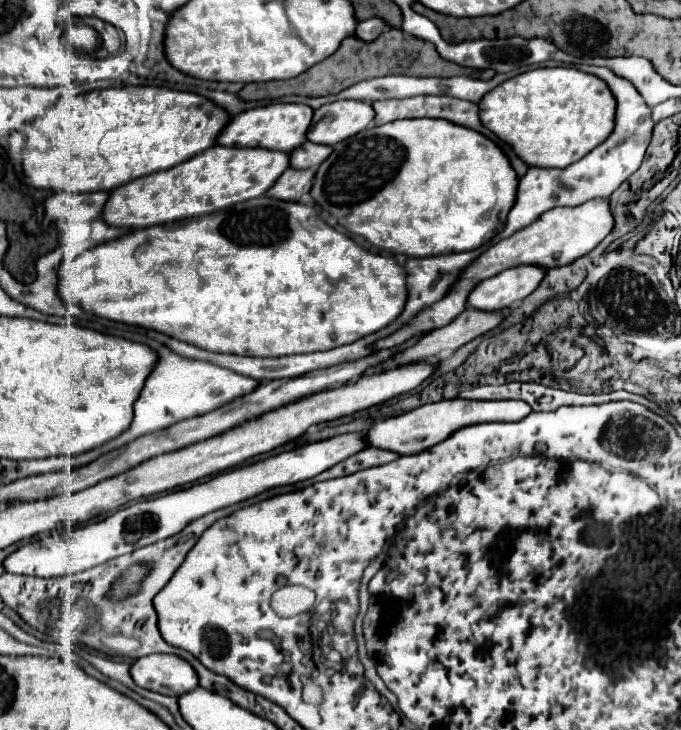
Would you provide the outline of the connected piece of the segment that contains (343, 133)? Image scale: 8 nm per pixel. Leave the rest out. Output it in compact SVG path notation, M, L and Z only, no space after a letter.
M334 101L314 111L308 131L308 141L322 145L336 145L374 121L374 107L362 101Z

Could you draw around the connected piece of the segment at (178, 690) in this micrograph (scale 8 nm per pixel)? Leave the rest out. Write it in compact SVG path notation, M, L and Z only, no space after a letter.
M154 653L134 661L130 675L138 687L162 693L162 695L182 695L198 687L198 675L178 655Z

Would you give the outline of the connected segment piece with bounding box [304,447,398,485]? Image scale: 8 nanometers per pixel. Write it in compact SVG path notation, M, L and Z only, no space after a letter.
M366 447L364 451L348 457L346 461L330 467L328 471L316 475L314 479L308 479L304 481L306 485L312 485L316 481L326 481L326 479L334 479L334 477L344 477L344 475L350 475L350 473L356 473L360 469L368 469L368 467L376 467L376 465L384 465L384 463L390 463L398 459L398 453L392 453L392 451L386 451L386 449L378 449L378 447Z

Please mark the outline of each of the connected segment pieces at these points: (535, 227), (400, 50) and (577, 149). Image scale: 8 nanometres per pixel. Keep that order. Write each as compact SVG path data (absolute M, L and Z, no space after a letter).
M590 199L578 207L556 207L554 211L546 211L546 215L538 217L530 227L524 227L522 231L514 233L508 239L498 241L496 245L492 245L490 249L486 249L468 269L466 273L456 281L456 285L450 289L450 293L440 299L438 303L426 307L424 311L420 311L410 325L402 327L400 331L396 331L394 335L390 335L388 339L382 339L376 343L376 349L388 349L394 347L398 343L408 341L410 337L414 337L420 331L432 331L438 327L448 325L452 319L456 319L464 309L466 309L466 299L470 295L470 291L484 279L494 277L498 271L528 263L528 265L542 265L546 269L558 267L558 265L568 265L574 259L590 253L614 227L614 217L610 211L610 199Z
M390 27L384 31L374 43L362 43L362 39L356 39L356 35L346 37L346 41L338 47L334 55L324 59L322 63L310 67L308 75L302 73L288 81L268 81L268 83L250 83L240 91L240 97L246 101L260 101L260 99L278 99L282 95L310 95L310 97L322 97L338 93L358 81L372 79L372 77L384 77L384 75L412 75L412 77L454 77L454 75L470 75L481 80L490 80L496 72L493 69L474 70L456 63L450 63L442 59L436 53L436 47L428 41L422 41L414 35L404 33L402 29Z
M546 67L516 75L484 95L478 107L482 123L504 143L512 145L516 155L530 167L568 167L574 161L580 161L606 137L610 137L616 121L616 99L606 83L574 67Z

